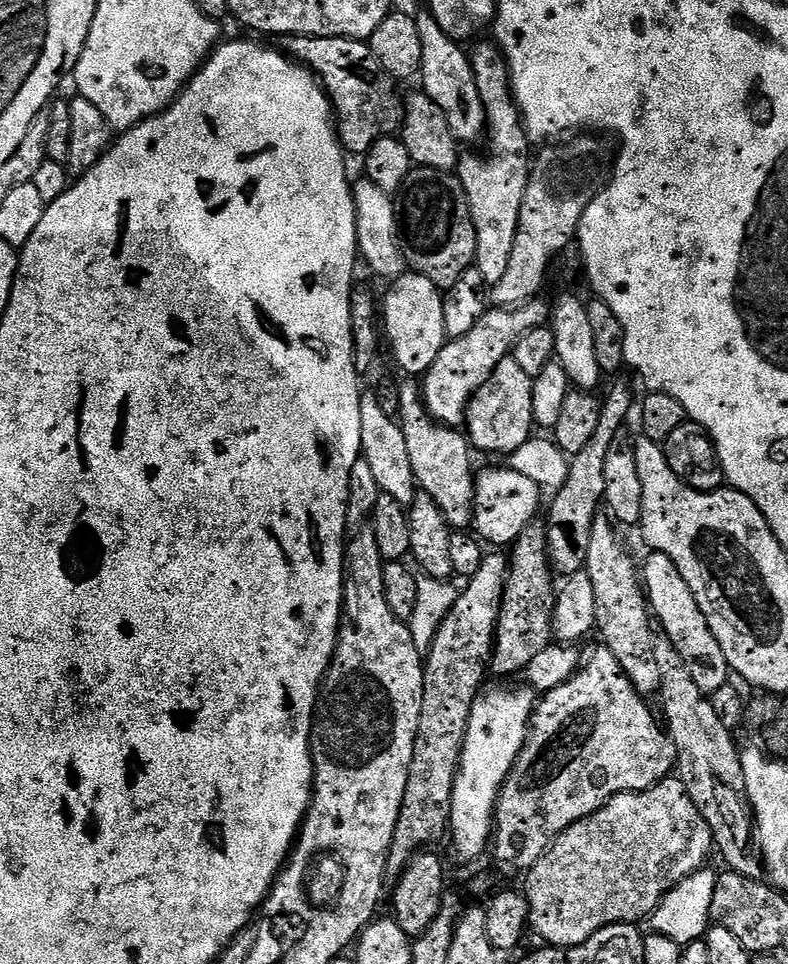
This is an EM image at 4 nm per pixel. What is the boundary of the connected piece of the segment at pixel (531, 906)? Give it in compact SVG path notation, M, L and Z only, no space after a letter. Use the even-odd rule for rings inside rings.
M665 778L659 784L641 792L623 792L617 796L612 796L597 812L590 814L586 818L582 818L578 822L574 822L574 826L567 828L549 846L546 854L542 854L542 858L538 858L535 866L527 869L526 876L528 876L528 881L522 885L522 891L524 897L528 899L528 923L531 931L533 933L536 931L544 939L541 941L545 945L554 948L577 948L579 944L586 942L591 936L598 934L598 930L602 930L606 926L643 921L645 918L651 916L652 911L660 904L661 898L674 886L678 886L678 882L682 882L690 874L701 871L707 865L704 863L707 862L708 855L713 855L713 852L714 841L710 826L706 822L706 818L702 818L698 806L694 806L694 802L690 798L686 786L679 778Z

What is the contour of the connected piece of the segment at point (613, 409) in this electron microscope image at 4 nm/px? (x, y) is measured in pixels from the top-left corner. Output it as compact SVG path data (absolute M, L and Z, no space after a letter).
M620 384L617 386L616 389L613 390L612 393L609 394L607 397L606 395L603 397L601 406L600 406L600 417L598 418L598 430L594 430L594 434L590 438L589 444L587 444L586 447L584 447L583 450L578 450L578 454L574 454L568 462L568 477L566 478L566 482L562 482L562 486L558 489L555 489L554 495L556 496L552 500L552 505L548 508L548 524L546 523L546 527L544 528L544 536L548 540L548 558L549 561L555 569L557 573L561 572L561 577L567 578L569 576L573 576L575 572L582 572L585 571L585 560L587 558L587 546L590 544L590 534L591 534L591 527L593 526L593 523L596 520L596 517L598 513L601 511L602 505L604 503L604 490L606 488L606 453L610 450L610 442L614 442L614 438L618 435L621 435L622 429L620 428L624 424L624 419L627 418L628 415L630 415L632 412L634 412L634 404L632 408L632 392L630 389L627 388L626 385Z

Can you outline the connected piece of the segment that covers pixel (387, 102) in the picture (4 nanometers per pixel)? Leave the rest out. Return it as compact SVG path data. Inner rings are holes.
M285 36L282 40L282 48L291 59L297 64L304 65L313 76L317 77L332 101L334 123L340 141L340 147L345 153L356 155L356 158L363 157L364 153L374 146L384 136L390 136L401 131L404 123L404 106L402 96L396 93L397 81L387 76L374 58L371 43L355 40L354 38L326 38L325 36Z

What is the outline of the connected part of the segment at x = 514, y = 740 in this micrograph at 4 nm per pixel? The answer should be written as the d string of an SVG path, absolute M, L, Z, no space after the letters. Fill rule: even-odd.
M527 686L521 688L488 688L485 687L476 697L470 722L464 739L464 749L460 755L460 768L456 772L456 781L452 787L452 818L450 821L450 841L452 848L464 860L476 860L490 844L494 831L496 799L500 797L500 788L510 774L518 754L528 737L528 724L532 720L532 711L538 703L537 693Z

